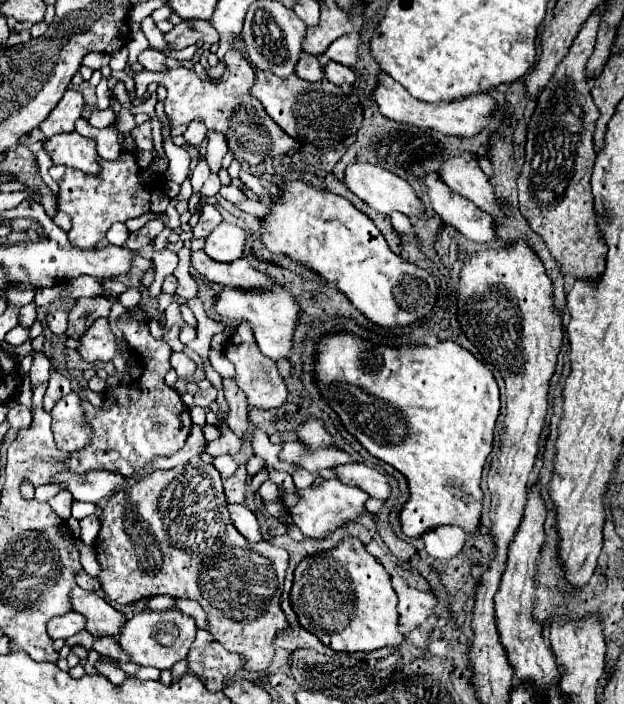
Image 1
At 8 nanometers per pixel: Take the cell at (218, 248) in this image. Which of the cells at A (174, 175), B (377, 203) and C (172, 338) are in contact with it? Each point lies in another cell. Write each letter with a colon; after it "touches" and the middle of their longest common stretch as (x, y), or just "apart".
A: apart
B: apart
C: apart

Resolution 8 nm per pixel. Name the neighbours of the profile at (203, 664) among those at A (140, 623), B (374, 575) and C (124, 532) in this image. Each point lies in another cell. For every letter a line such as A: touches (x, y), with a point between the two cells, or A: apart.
A: touches (192, 643)
B: apart
C: touches (228, 650)

